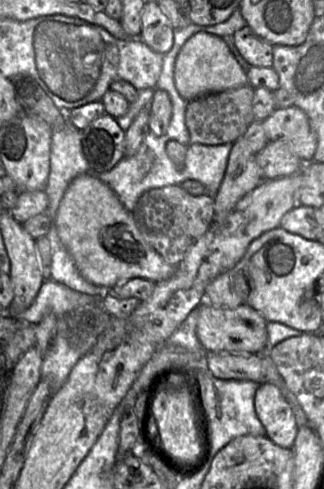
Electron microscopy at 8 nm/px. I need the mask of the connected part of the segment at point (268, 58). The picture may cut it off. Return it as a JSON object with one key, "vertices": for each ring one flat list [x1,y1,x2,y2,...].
{"vertices":[[249,26,236,31,233,42,250,66,273,66,273,45,258,36]]}

